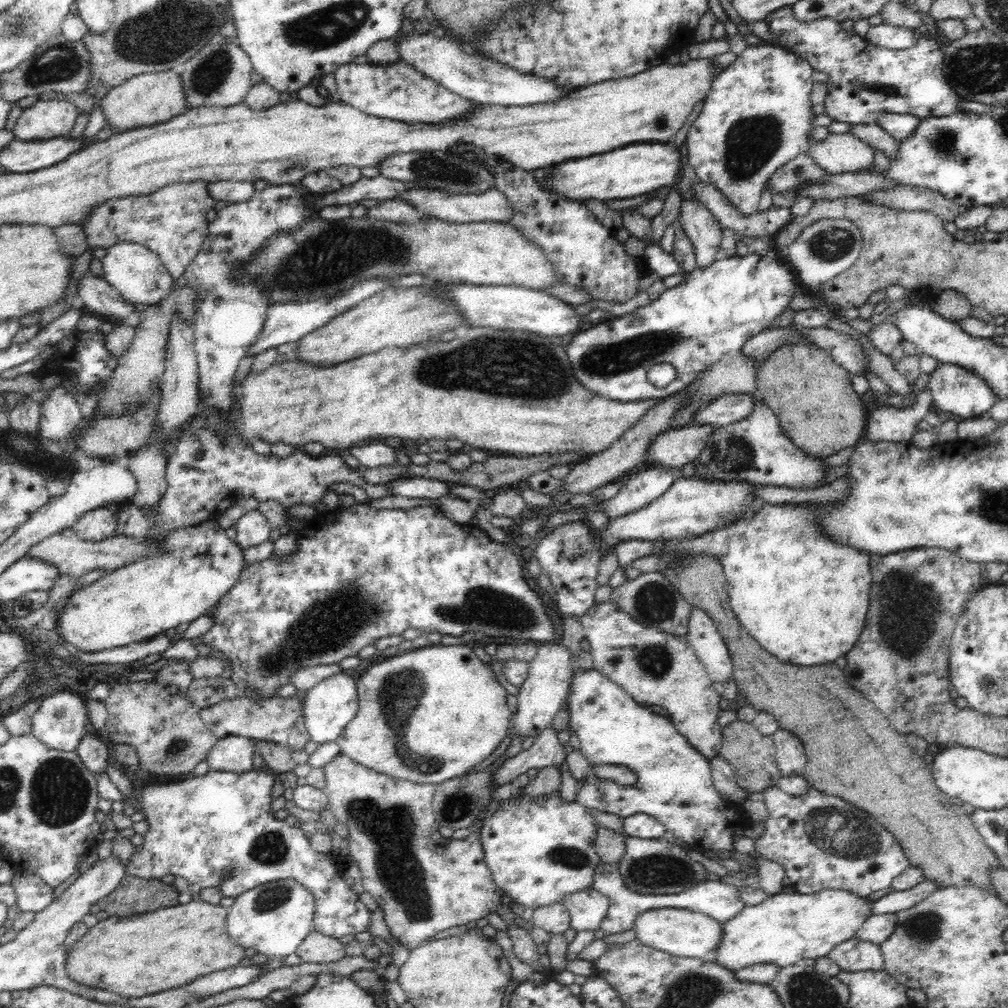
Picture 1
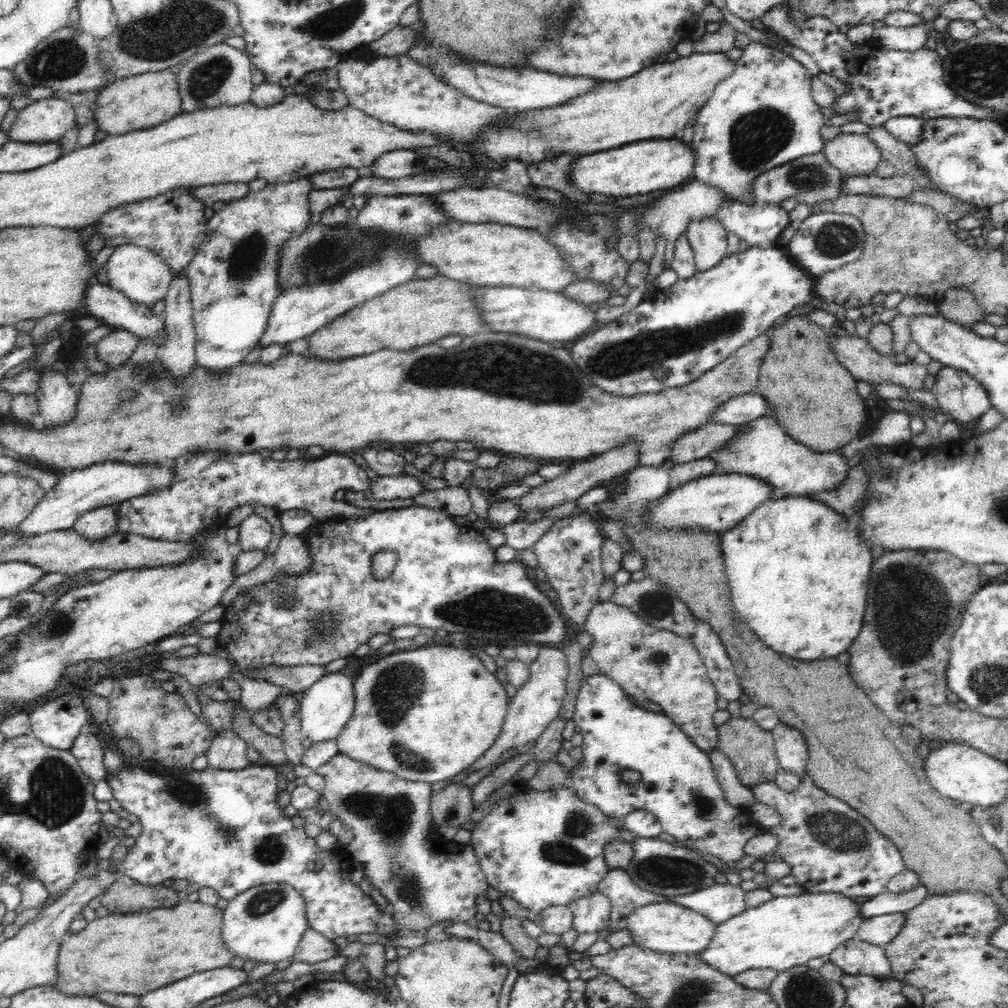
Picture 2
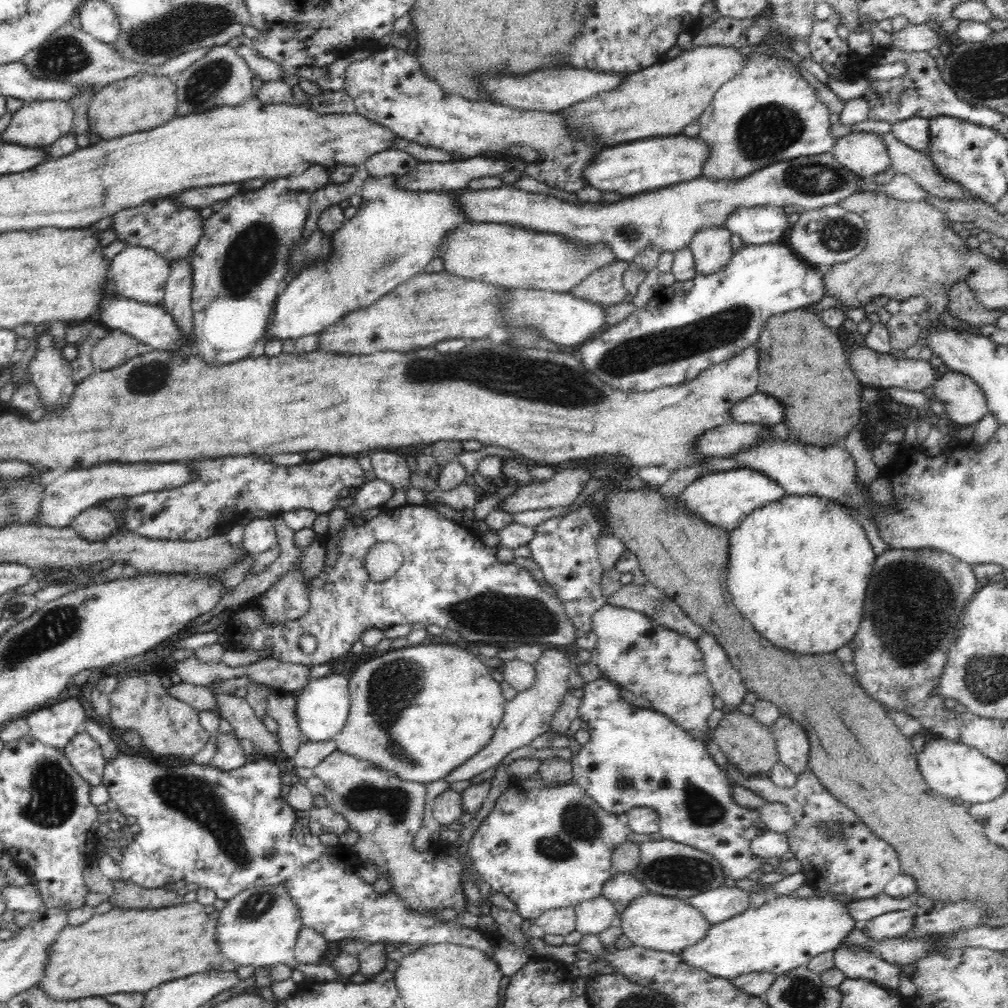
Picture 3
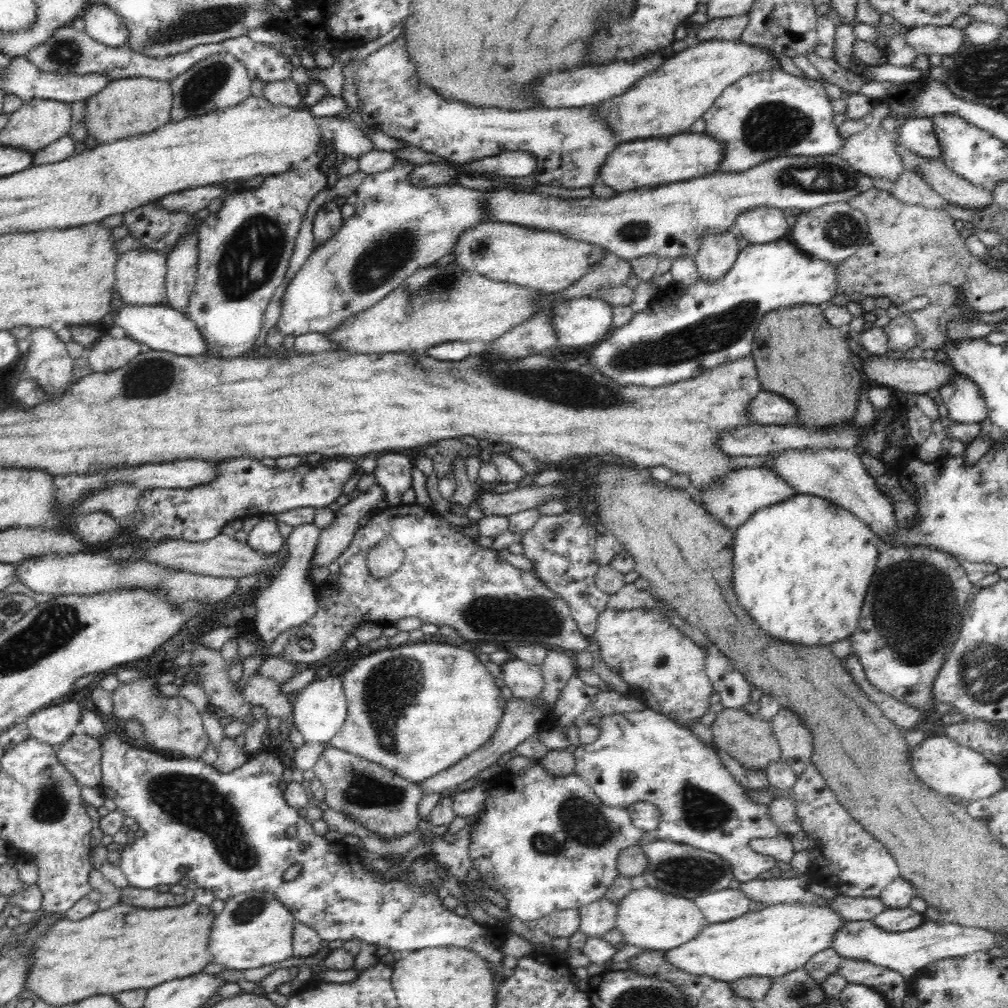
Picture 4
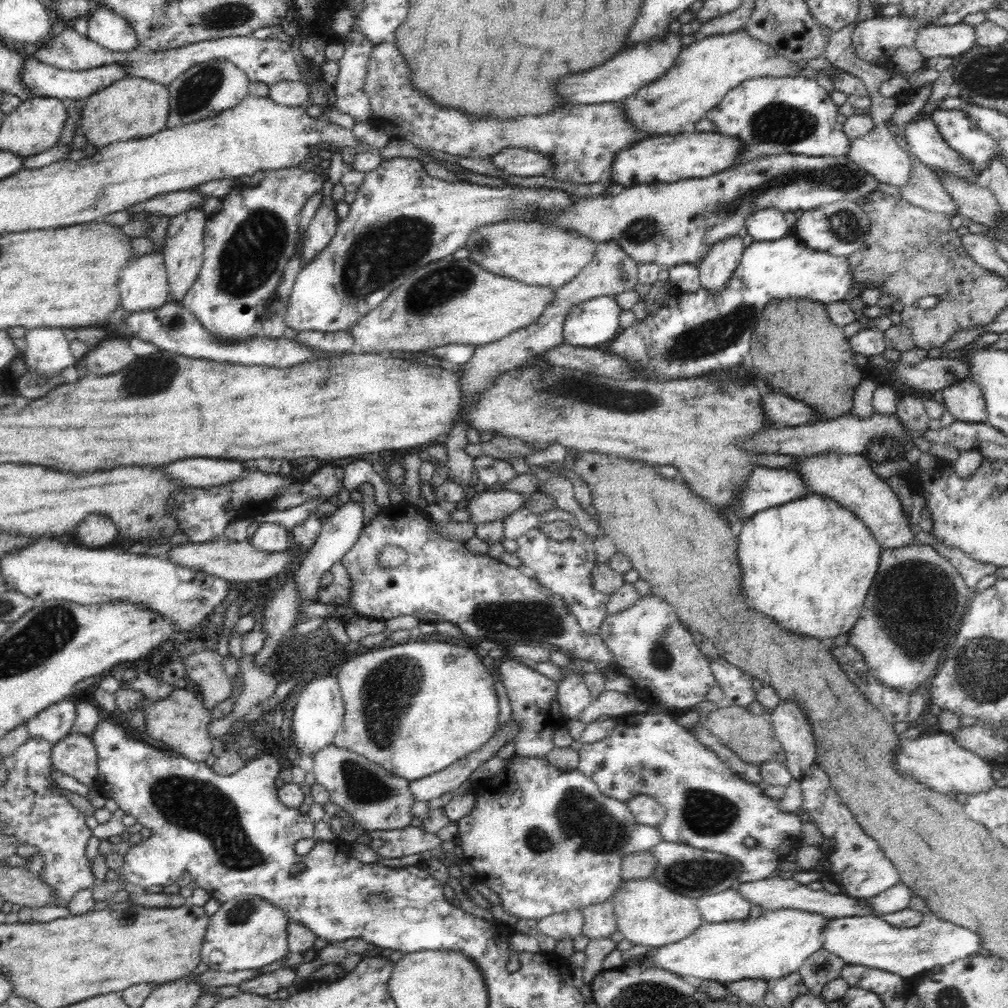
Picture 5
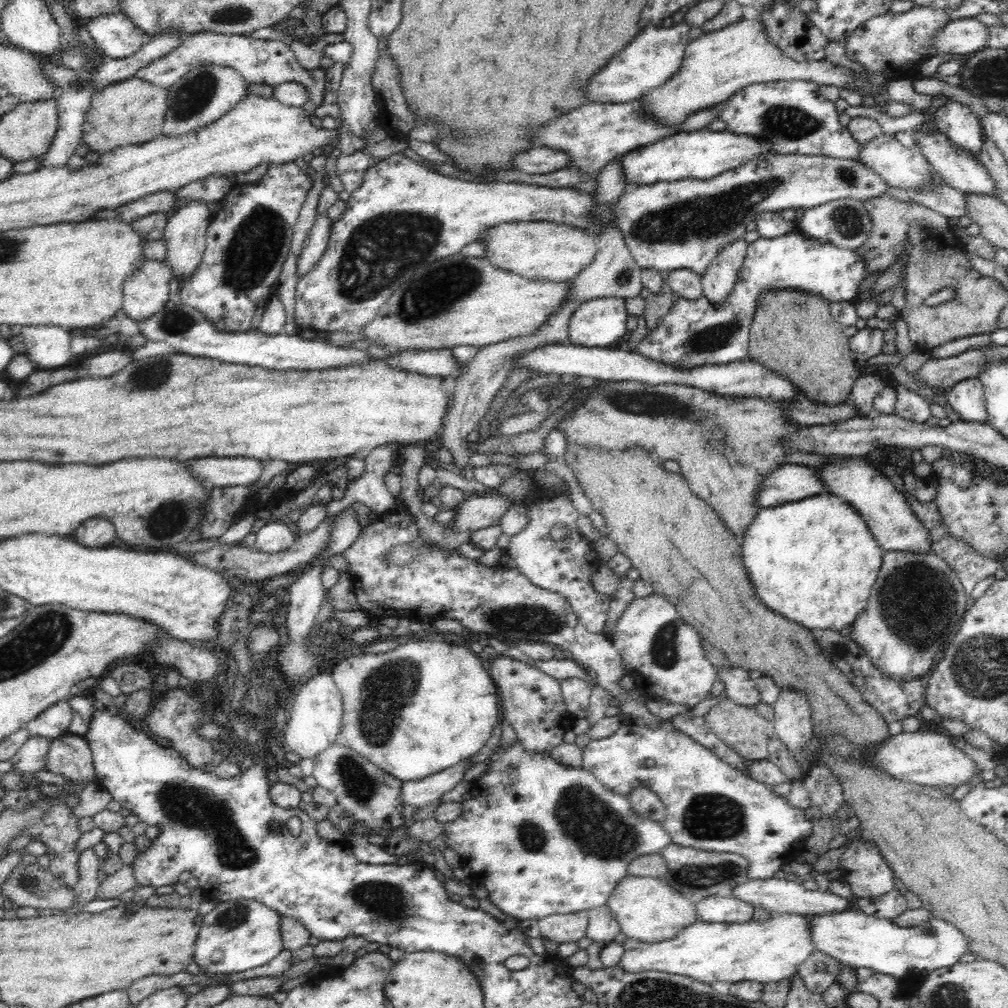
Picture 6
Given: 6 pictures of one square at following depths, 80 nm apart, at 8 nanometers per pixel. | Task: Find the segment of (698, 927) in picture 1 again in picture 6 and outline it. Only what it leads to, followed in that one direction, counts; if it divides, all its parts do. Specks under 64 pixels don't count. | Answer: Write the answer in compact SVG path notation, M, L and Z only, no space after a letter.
M627 874L611 892L607 905L620 923L621 932L627 938L636 938L647 945L674 938L684 927L698 921L696 920L698 901L694 895L672 888L664 879Z

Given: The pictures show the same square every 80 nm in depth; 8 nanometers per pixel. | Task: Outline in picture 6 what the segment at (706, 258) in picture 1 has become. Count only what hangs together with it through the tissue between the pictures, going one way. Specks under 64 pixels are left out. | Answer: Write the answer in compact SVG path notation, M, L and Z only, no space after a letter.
M744 239L728 244L711 262L711 266L701 277L703 296L712 304L726 302L728 294L736 285L744 258L746 258L748 242Z

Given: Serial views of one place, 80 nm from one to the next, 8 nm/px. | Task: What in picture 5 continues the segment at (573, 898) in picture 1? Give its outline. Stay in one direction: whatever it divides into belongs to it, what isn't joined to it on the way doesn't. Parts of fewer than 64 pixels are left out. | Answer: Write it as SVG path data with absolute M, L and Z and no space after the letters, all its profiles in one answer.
M610 900L586 906L581 911L584 913L584 926L582 928L584 936L588 936L590 939L610 939L610 936L618 930L617 916Z

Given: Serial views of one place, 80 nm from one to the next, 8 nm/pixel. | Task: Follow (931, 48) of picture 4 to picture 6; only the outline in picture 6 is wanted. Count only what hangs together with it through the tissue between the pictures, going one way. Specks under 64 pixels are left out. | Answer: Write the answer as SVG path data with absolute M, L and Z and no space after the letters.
M977 17L950 21L934 36L934 56L937 54L970 55L988 48L988 25Z

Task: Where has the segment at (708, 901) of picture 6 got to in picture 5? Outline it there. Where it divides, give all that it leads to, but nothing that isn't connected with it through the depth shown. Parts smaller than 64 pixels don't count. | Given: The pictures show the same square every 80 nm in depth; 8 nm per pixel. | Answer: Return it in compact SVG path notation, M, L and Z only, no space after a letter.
M724 890L718 894L706 894L697 899L697 907L704 921L709 923L744 920L751 916L753 904L738 891Z

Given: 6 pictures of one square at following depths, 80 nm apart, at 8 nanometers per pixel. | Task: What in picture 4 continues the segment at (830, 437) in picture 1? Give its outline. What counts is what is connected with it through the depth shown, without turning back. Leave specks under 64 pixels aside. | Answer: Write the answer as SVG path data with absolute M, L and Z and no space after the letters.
M794 305L778 307L764 315L763 321L755 329L755 340L752 344L753 356L762 390L770 391L796 405L798 416L791 424L819 429L842 423L852 423L862 390L862 374L852 357L847 344L847 333L828 323L821 305Z

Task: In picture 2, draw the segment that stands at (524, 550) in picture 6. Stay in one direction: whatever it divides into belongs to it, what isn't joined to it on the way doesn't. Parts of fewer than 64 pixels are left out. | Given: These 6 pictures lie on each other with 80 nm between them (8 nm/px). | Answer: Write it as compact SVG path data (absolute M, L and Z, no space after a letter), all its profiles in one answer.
M598 486L585 492L576 500L576 512L556 521L532 547L539 566L546 574L547 582L558 593L562 612L566 614L570 624L576 624L580 628L584 626L592 607L601 601L598 590L605 581L601 565L601 548L605 536L590 508L604 502L610 491L610 487Z

